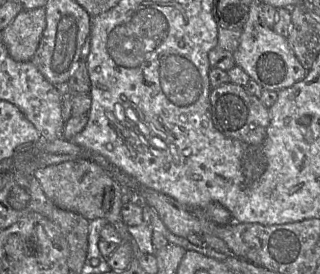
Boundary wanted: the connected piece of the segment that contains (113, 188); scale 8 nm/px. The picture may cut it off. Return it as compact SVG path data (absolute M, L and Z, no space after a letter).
M76 159L71 161L62 162L59 164L53 164L46 167L42 167L38 169L34 173L34 177L40 182L46 196L59 208L72 211L75 213L78 213L88 219L89 221L97 219L97 218L104 218L107 219L108 222L115 227L115 223L119 220L121 220L121 209L125 202L128 202L127 200L127 191L124 190L124 188L100 165L97 163L89 160L89 159Z

